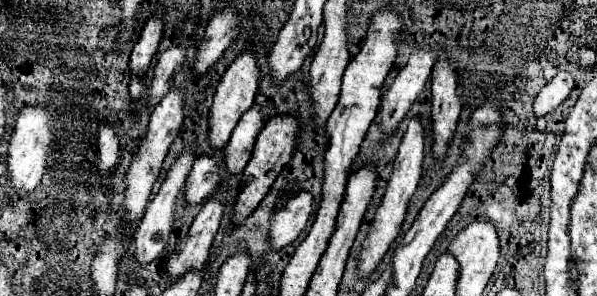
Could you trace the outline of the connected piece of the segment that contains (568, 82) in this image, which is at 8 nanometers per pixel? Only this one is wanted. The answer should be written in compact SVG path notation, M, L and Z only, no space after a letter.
M563 71L559 73L553 81L549 81L537 95L535 99L535 115L537 117L543 117L551 111L555 111L571 93L571 89L575 87L575 81L573 81L573 75Z

